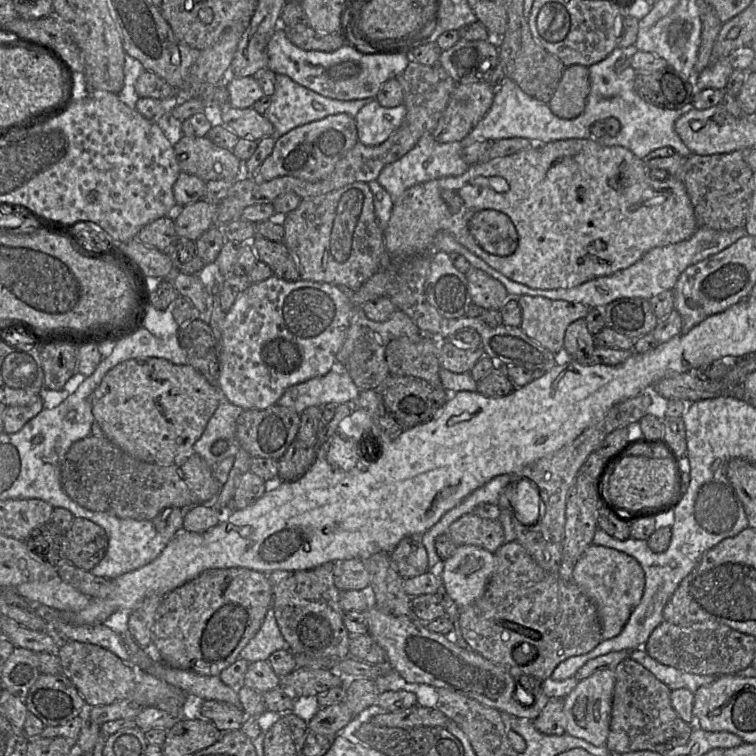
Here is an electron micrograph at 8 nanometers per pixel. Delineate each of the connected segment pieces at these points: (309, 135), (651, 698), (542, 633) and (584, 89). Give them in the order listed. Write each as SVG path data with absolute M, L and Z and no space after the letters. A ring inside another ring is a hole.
M346 113L310 122L277 137L272 153L263 161L252 179L269 181L281 176L291 176L306 181L325 179L333 172L337 162L357 142L356 119Z
M629 657L621 661L614 672L607 749L619 754L643 750L663 754L684 746L695 725L684 722L675 712L670 701L671 690L644 666Z
M517 541L504 543L494 552L495 567L484 594L467 607L459 608L462 636L470 649L507 669L513 676L527 675L542 681L564 660L592 651L603 639L593 601L572 581L541 568Z
M582 65L565 68L548 106L562 119L574 119L584 110L590 93L589 70Z

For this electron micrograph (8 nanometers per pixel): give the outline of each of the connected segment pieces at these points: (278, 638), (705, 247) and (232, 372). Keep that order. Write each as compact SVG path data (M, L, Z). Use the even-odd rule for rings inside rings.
M269 609L260 629L241 650L239 658L249 663L267 660L273 652L288 649L287 647L287 643L279 630L274 612Z
M698 227L696 232L687 240L663 247L656 247L649 250L640 260L630 267L619 270L612 275L597 277L586 281L572 288L559 288L552 290L532 289L524 284L512 281L499 271L490 267L485 261L474 255L470 250L461 245L452 234L446 231L439 231L432 243L432 251L443 251L446 253L458 253L462 255L471 266L486 272L488 275L500 281L506 288L510 297L522 295L540 296L551 300L564 300L579 302L590 308L604 308L614 300L621 298L642 298L650 299L666 290L674 288L681 273L689 266L719 253L730 246L730 242L724 239L717 239L709 235L708 227Z
M273 275L252 283L238 295L222 325L218 380L222 397L244 410L265 409L276 404L288 387L323 376L337 367L336 355L346 338L352 307L346 293L326 282L300 278L287 281Z

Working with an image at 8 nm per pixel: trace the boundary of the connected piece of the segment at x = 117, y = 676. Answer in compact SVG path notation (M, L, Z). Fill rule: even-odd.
M65 641L57 651L62 674L72 681L87 706L109 705L127 698L134 689L134 667L111 651L90 643Z

